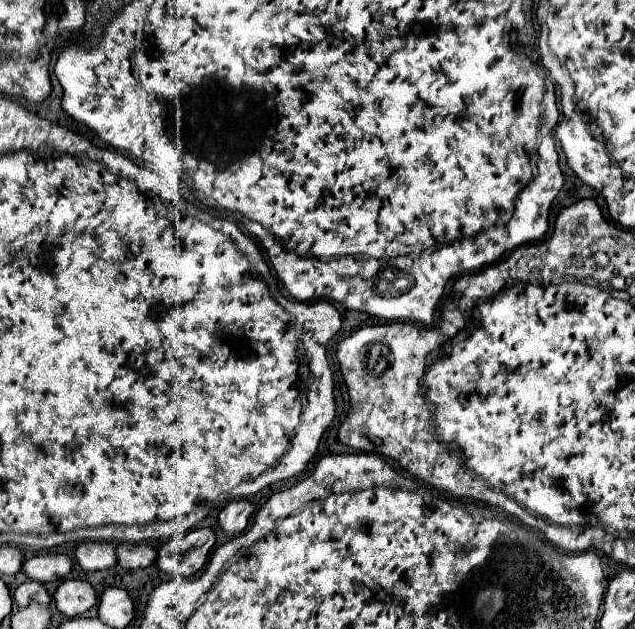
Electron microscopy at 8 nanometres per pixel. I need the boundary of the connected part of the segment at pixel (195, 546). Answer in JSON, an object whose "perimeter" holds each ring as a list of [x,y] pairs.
{"perimeter":[[[209,527],[195,529],[183,539],[171,539],[159,549],[157,567],[179,575],[189,577],[203,569],[209,559],[209,551],[215,545],[215,533]]]}

